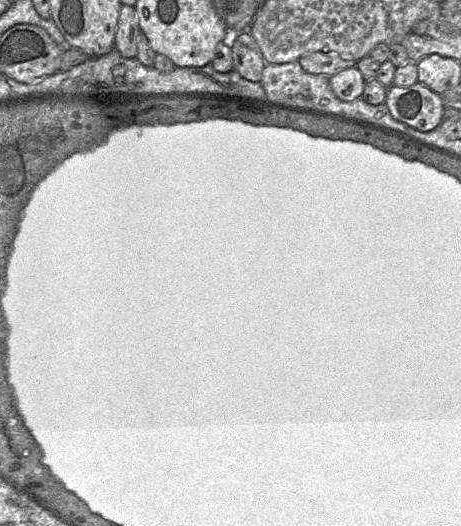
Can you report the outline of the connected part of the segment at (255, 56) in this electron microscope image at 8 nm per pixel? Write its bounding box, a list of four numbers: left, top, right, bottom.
[232,31,266,81]

